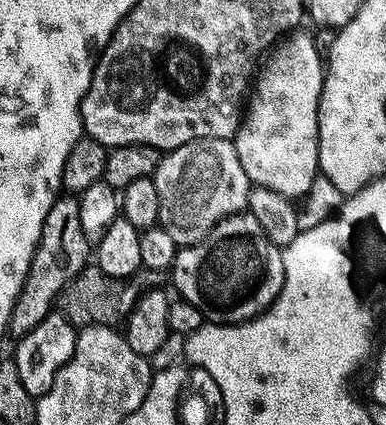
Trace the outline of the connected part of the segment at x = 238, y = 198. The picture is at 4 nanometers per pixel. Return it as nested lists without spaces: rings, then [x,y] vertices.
[[[207,137],[165,152],[156,164],[159,225],[177,247],[196,245],[218,222],[248,207],[250,182],[232,141]]]

